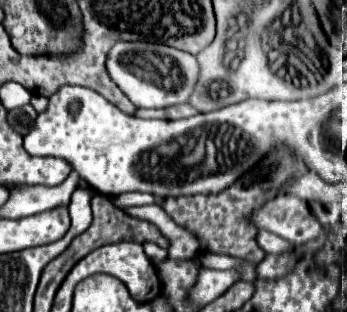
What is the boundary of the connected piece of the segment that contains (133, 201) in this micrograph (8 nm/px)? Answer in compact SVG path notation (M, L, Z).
M128 192L122 196L112 198L112 202L118 208L126 208L126 206L144 206L144 204L156 204L156 196L148 194L148 192Z

